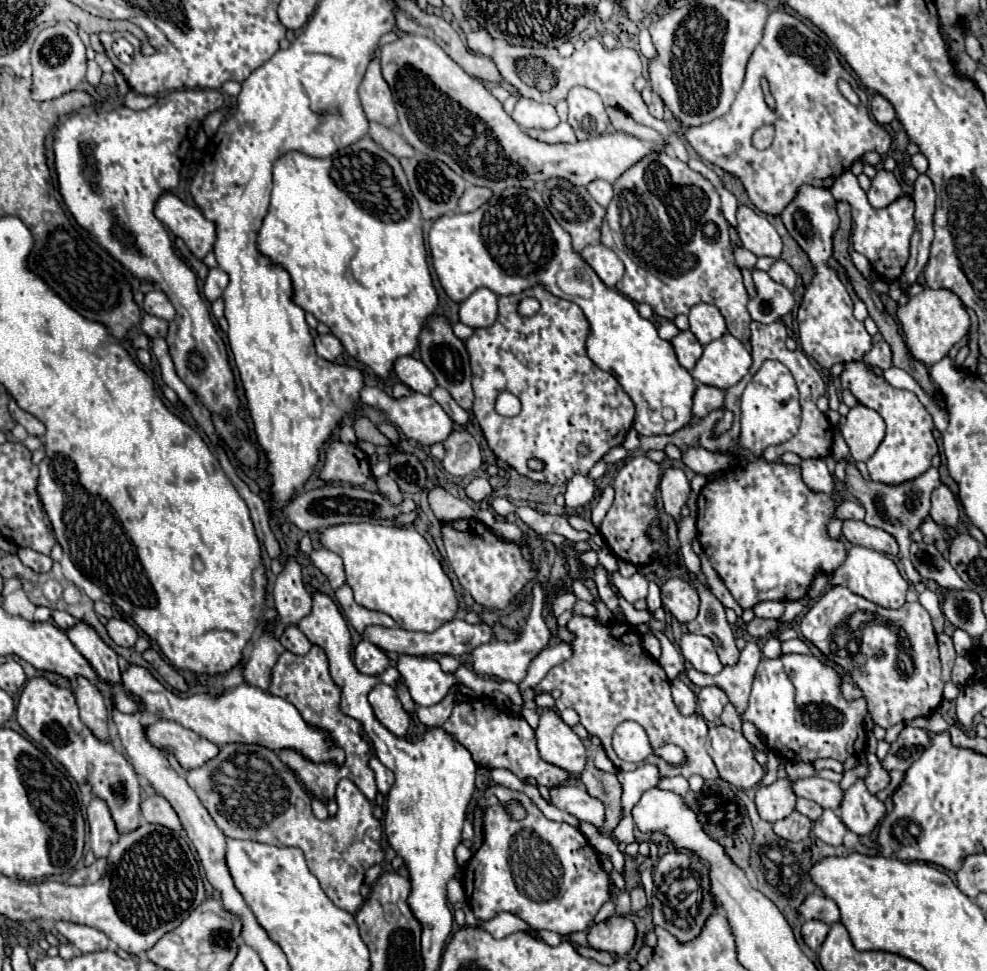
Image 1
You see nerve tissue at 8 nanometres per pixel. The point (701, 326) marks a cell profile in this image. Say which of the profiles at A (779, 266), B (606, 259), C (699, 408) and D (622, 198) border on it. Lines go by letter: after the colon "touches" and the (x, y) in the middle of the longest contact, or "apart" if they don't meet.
A: apart
B: apart
C: apart
D: touches (716, 306)

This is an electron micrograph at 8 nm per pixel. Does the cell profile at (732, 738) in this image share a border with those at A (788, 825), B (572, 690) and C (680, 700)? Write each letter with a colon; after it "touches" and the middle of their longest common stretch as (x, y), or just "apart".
A: apart
B: touches (708, 753)
C: apart

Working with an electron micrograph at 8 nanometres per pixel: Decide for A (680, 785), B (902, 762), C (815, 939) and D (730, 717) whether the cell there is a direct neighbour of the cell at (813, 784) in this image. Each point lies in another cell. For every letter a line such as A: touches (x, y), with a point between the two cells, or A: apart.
A: apart
B: apart
C: apart
D: apart

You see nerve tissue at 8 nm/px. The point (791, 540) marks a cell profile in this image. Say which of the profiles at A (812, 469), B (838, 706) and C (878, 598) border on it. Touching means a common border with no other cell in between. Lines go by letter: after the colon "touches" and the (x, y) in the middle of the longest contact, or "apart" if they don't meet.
A: touches (807, 485)
B: apart
C: touches (841, 563)

